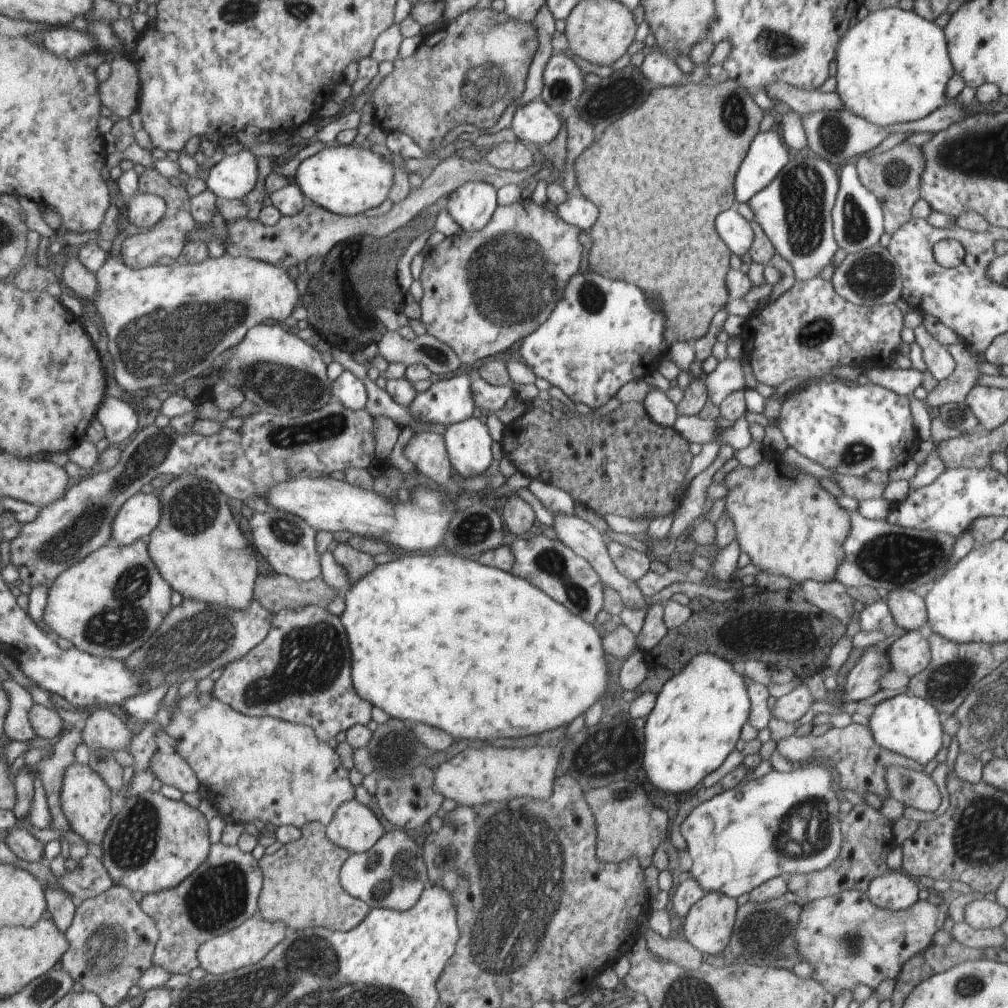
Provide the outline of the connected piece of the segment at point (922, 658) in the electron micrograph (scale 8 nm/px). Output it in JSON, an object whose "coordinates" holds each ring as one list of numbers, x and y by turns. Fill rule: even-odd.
{"coordinates":[[919,630,908,631,893,644,889,644,889,649,887,654,892,668,906,672,909,678,922,672,931,663,929,642]]}

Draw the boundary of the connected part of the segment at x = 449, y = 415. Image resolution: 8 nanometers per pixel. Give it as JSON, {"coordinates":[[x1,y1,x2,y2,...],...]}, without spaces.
{"coordinates":[[459,375,432,383,423,393,418,393,406,406,414,420,426,424,461,423,472,417,475,404,472,400,472,376]]}

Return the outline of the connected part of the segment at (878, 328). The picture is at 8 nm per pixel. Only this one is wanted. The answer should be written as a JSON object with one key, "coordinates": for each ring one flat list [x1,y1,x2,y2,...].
{"coordinates":[[816,277,804,282,796,281,793,286,777,300,771,302,769,305,766,304,752,316,746,318,746,321,741,329,740,337,744,343,745,354,750,366,752,367,752,372,754,373,754,376,756,376,757,382,760,384,766,384,766,386,770,386,770,388,776,388,779,384,782,384,782,382,790,380,790,378,800,378,800,376,824,376,825,374,830,373,832,368,836,368,836,364,838,364,838,366,852,365,859,367,878,366,879,364,882,364,882,367,889,366,889,364,894,360,895,354,898,352,899,344,902,342,900,338,900,331,903,327,903,314,902,311,898,309,896,303,876,306,858,306,848,302,845,298,842,298,838,293,836,293,831,280]]}

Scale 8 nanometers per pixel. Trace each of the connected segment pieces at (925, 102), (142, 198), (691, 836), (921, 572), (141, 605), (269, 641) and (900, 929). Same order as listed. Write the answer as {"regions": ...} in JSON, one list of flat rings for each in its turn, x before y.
{"regions":[[[888,7,869,12,865,19,860,20,854,26,848,27,847,31,840,37,837,47,835,48,836,62,836,88,840,100,842,101,845,111,851,112,853,115,867,120,869,123,877,124,881,127,917,121,926,118,931,112,940,108,946,101,946,84,948,80,954,76,955,72,951,63,948,52,947,38,943,29,939,28,933,21,927,21,924,17,918,16,913,10,903,10,900,7]],[[140,193,126,201,126,217,140,230,151,229,166,214,166,201,152,193]],[[806,761,801,767,790,772,778,772,772,769,768,774,759,779,752,779,746,784,739,784,731,789,722,791,716,796,704,801,700,806,697,806,690,814,682,821,679,828,679,833,684,837,687,844,687,851,692,858,692,867,690,874,696,879,698,884,705,892,721,892,726,896,737,899,746,892,754,890,757,886,764,884,767,880,774,877,787,877,791,874,806,875,816,871,826,870,841,853,841,845,843,836,841,833,841,818,840,801,832,788,832,780,835,778,833,770,829,766,825,766,822,762]],[[858,511,848,512,851,531,843,542,844,560,835,570,835,580,846,588,872,586,881,593,912,591,940,578,956,536,948,533,900,528,886,520,868,520]],[[137,540,128,546,110,541,78,564,66,568,55,578,47,591,47,605,43,617,55,637,61,636,70,640,77,649,95,657,125,660,156,635,163,620,171,612,170,596,170,585,161,577,150,558,146,540]],[[316,605,274,614,264,640,250,654,227,664,212,694,251,717,273,716,311,726,327,743,351,726,367,725,373,707,354,688,351,650,341,618]],[[854,890,809,900,802,908,800,923,796,930,796,944,806,962,813,966,811,978,834,996,840,990,852,991,858,984,866,984,876,989,884,979,896,978,900,966,910,956,916,956,932,942,934,933,942,929,949,915,948,904,945,902,932,904,932,902,918,900,906,910,891,911,873,905,867,893]]]}

